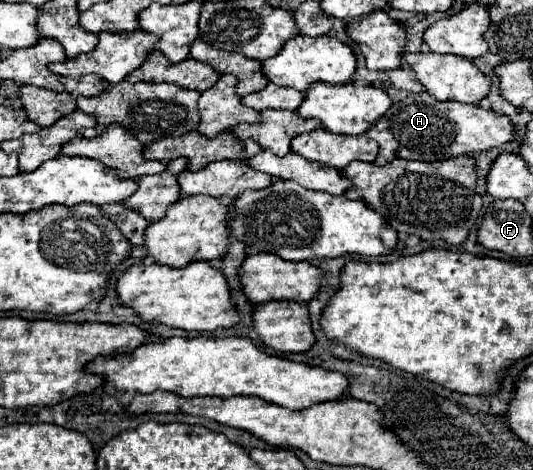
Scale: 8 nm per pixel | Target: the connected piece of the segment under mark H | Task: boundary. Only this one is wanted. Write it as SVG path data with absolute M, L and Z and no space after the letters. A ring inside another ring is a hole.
M421 91L405 97L405 103L393 103L391 109L367 131L369 139L379 143L377 165L393 159L443 161L457 155L483 153L515 139L513 123L505 113L483 109L479 105L463 105L457 101L437 101Z

